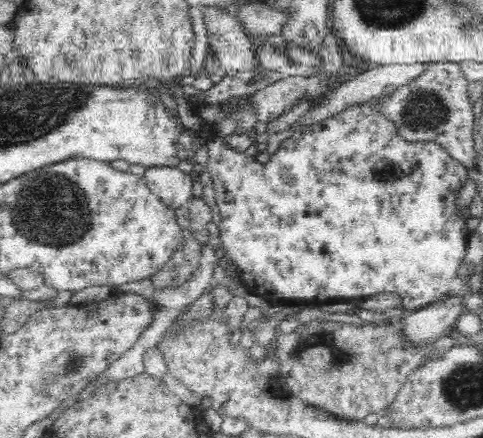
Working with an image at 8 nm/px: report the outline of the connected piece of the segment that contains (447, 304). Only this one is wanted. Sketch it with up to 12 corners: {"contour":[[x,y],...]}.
{"contour":[[466,296],[408,311],[399,323],[411,342],[432,342],[466,312]]}

